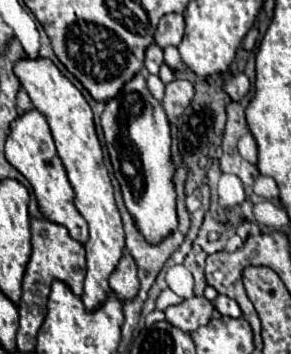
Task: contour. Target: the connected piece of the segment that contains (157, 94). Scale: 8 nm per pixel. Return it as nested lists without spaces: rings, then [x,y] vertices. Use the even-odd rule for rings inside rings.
[[[143,71],[143,75],[145,75],[145,79],[147,79],[147,85],[149,85],[151,95],[153,95],[157,101],[161,101],[161,99],[163,99],[163,89],[165,89],[163,81],[161,81],[157,75],[151,75],[151,73],[147,73],[147,71]]]

